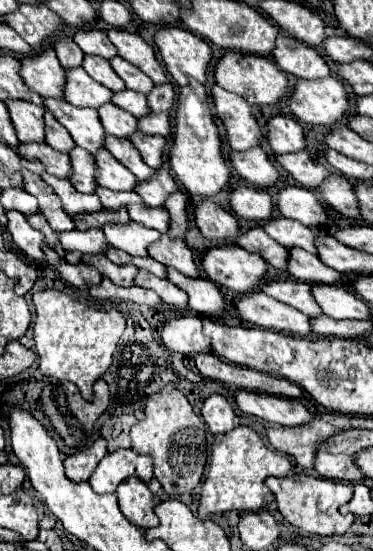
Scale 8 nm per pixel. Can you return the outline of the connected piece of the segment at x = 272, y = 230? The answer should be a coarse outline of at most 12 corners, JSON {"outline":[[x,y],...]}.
{"outline":[[273,218],[263,230],[285,248],[315,252],[311,228],[289,218]]}

